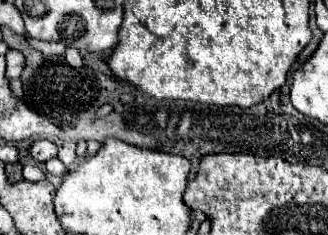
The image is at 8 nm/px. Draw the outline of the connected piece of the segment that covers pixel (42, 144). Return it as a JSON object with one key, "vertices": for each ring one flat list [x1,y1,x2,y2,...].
{"vertices":[[38,140,38,142,34,142,34,144,30,146,30,150,28,150,28,156,34,158,36,162,40,162,40,164,44,164,44,162,50,160,50,158,54,158,56,154,58,154,58,148,56,148,56,144,52,144,50,140]]}

